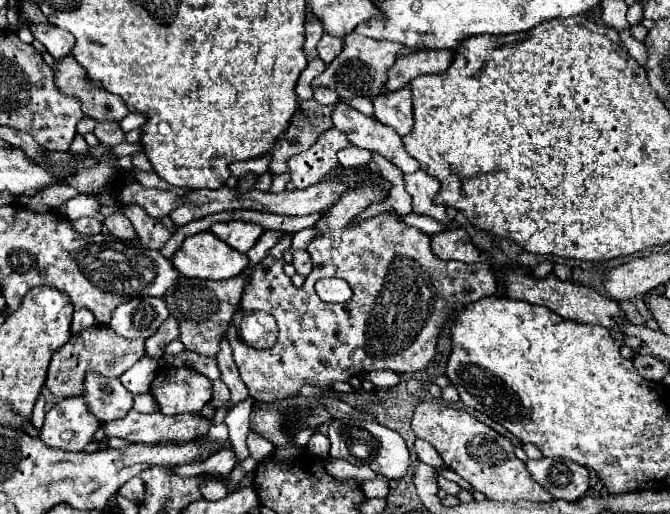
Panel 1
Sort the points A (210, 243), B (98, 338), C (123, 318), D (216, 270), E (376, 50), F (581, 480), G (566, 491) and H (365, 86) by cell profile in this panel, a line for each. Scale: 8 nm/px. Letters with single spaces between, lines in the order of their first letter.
A D
B
C
E H
F G

